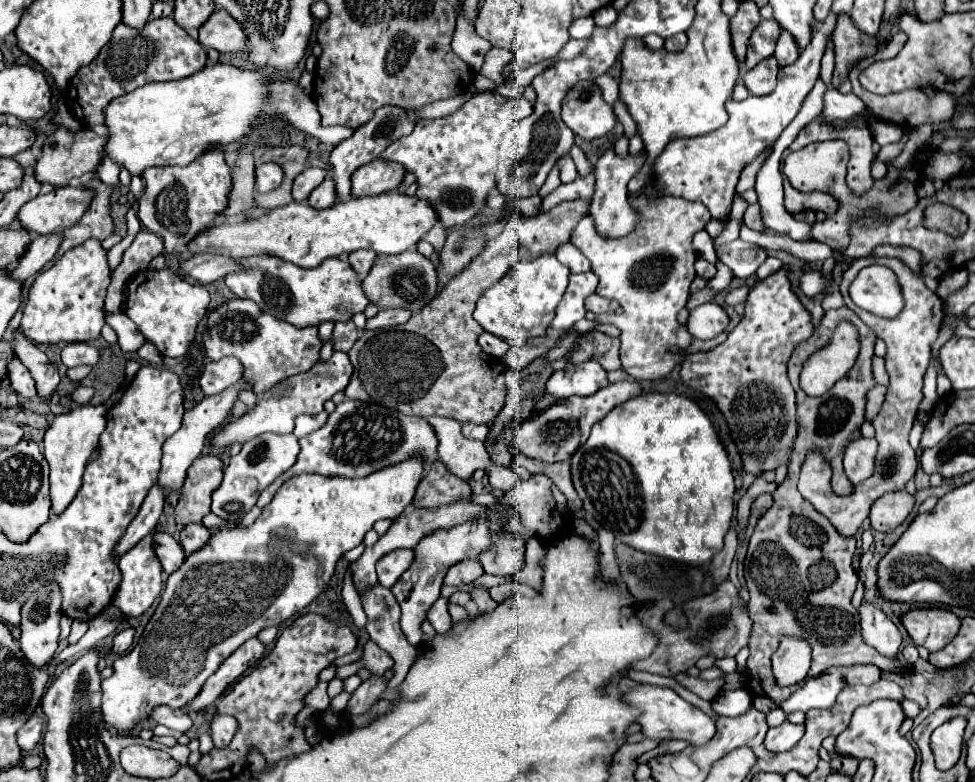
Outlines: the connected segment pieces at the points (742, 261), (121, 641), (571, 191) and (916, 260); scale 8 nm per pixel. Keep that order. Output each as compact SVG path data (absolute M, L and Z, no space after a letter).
M732 241L716 249L716 255L722 259L724 265L732 269L732 273L740 279L746 279L756 273L756 269L764 263L766 251L758 245L746 243L746 241Z
M130 627L116 633L114 639L112 639L112 653L116 653L116 655L126 653L130 649L130 645L132 645L132 639L134 639L134 629L130 629Z
M594 175L578 177L576 181L568 183L568 185L560 185L556 191L552 191L548 197L544 197L542 211L548 211L550 207L554 207L562 201L570 201L570 199L590 201L592 195L594 195Z
M880 245L876 247L870 256L892 257L902 260L912 271L918 274L922 256L920 252L909 247L893 247L890 245Z

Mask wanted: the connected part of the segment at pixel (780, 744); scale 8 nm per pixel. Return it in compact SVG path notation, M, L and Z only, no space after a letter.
M784 721L782 725L768 729L766 733L766 749L772 753L784 753L790 751L804 735L804 725L792 725L790 721Z

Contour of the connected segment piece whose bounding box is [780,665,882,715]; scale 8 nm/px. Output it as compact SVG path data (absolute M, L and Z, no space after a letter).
M850 665L850 667L832 667L830 671L808 679L788 701L780 703L780 709L790 715L794 711L810 709L828 709L834 705L840 689L846 685L872 685L880 679L882 671L876 665Z

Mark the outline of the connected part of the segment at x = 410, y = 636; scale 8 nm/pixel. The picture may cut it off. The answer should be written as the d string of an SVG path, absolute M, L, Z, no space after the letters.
M462 523L462 525L454 525L450 529L434 531L420 539L420 543L414 547L412 565L404 571L404 575L392 587L392 593L402 607L402 631L410 645L414 645L414 647L422 645L420 623L426 619L428 607L440 597L442 579L444 579L448 567L458 561L464 561L464 559L478 559L478 555L482 551L486 551L488 547L490 547L490 531L488 531L486 523Z

